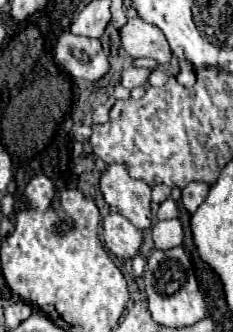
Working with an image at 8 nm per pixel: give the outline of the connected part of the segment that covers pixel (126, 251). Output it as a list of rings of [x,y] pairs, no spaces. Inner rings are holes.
[[[110,211],[102,221],[102,235],[108,251],[120,259],[132,259],[142,245],[142,233],[118,211]]]

